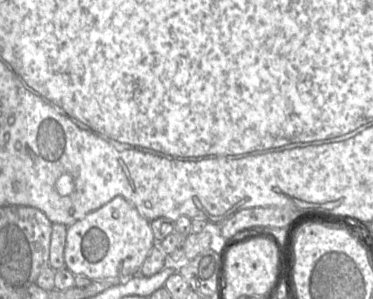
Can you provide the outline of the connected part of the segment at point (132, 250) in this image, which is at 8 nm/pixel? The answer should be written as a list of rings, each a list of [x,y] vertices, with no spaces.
[[[117,196],[68,226],[64,249],[65,268],[75,276],[83,275],[91,281],[127,279],[138,275],[154,246],[150,221],[125,197]]]

